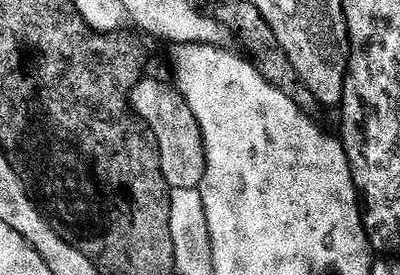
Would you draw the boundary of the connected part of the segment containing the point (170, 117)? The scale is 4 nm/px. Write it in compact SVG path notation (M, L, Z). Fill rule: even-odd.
M155 84L152 88L141 86L132 95L136 115L154 132L161 154L161 172L172 188L199 188L207 169L207 151L203 145L203 132L199 120L187 105L182 91Z

